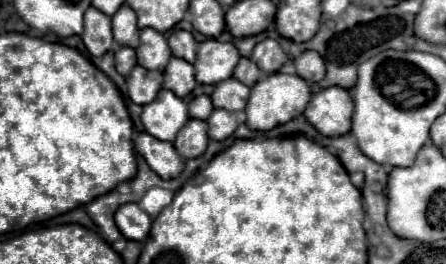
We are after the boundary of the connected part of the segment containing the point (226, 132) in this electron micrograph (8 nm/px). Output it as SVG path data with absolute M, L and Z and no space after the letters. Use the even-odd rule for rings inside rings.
M215 109L207 119L207 123L209 123L209 137L215 141L223 141L237 129L237 115L227 109Z

